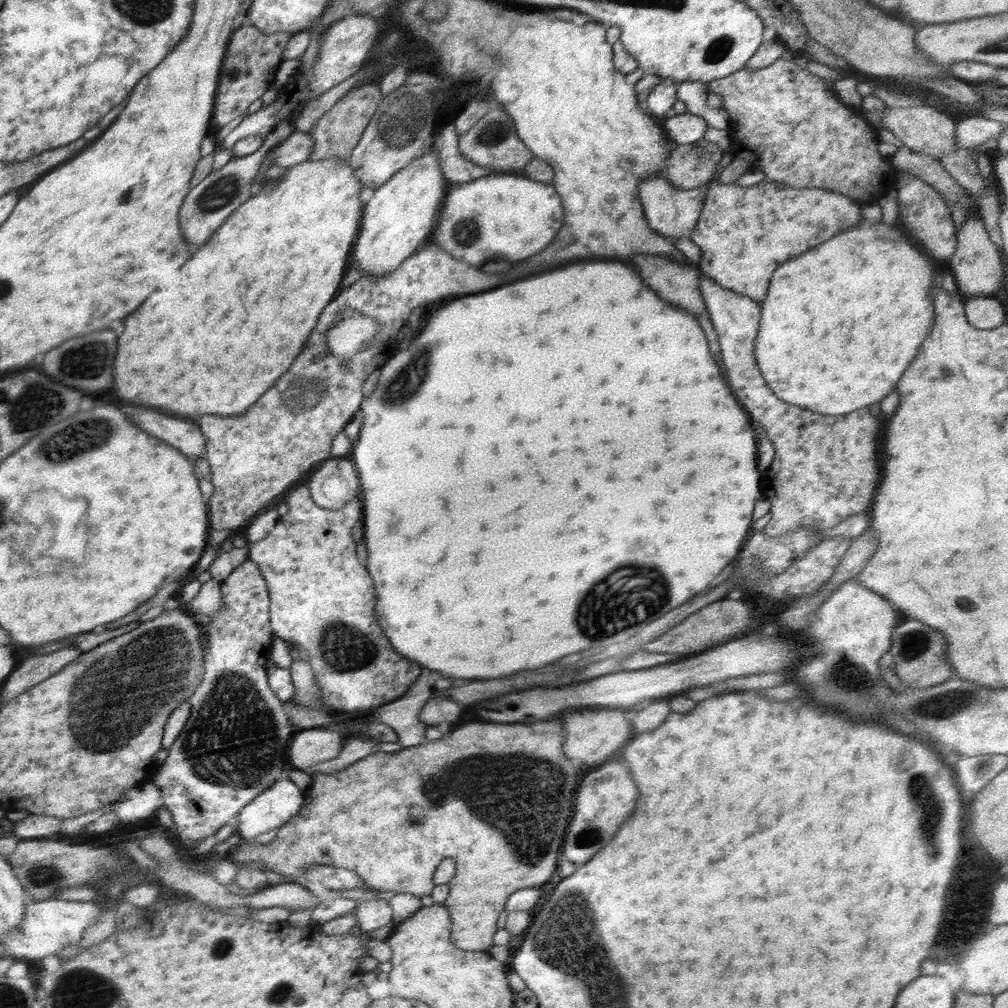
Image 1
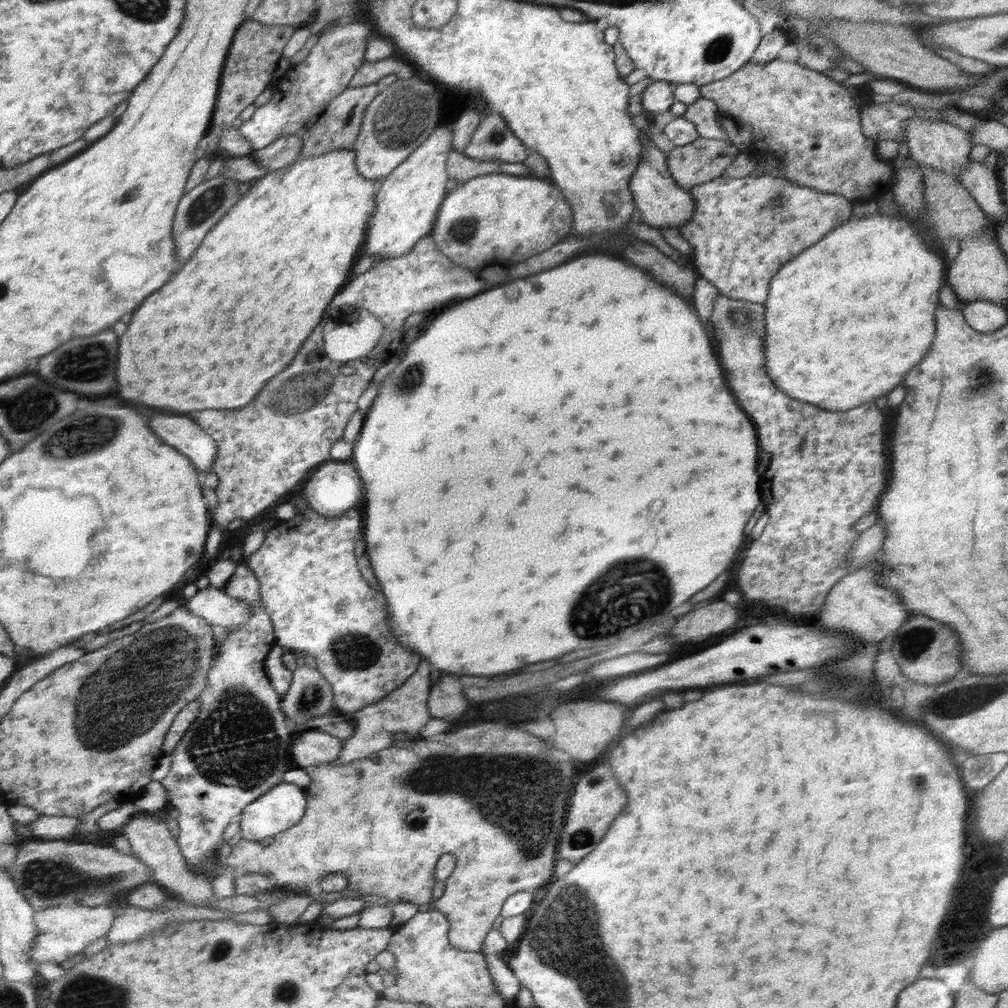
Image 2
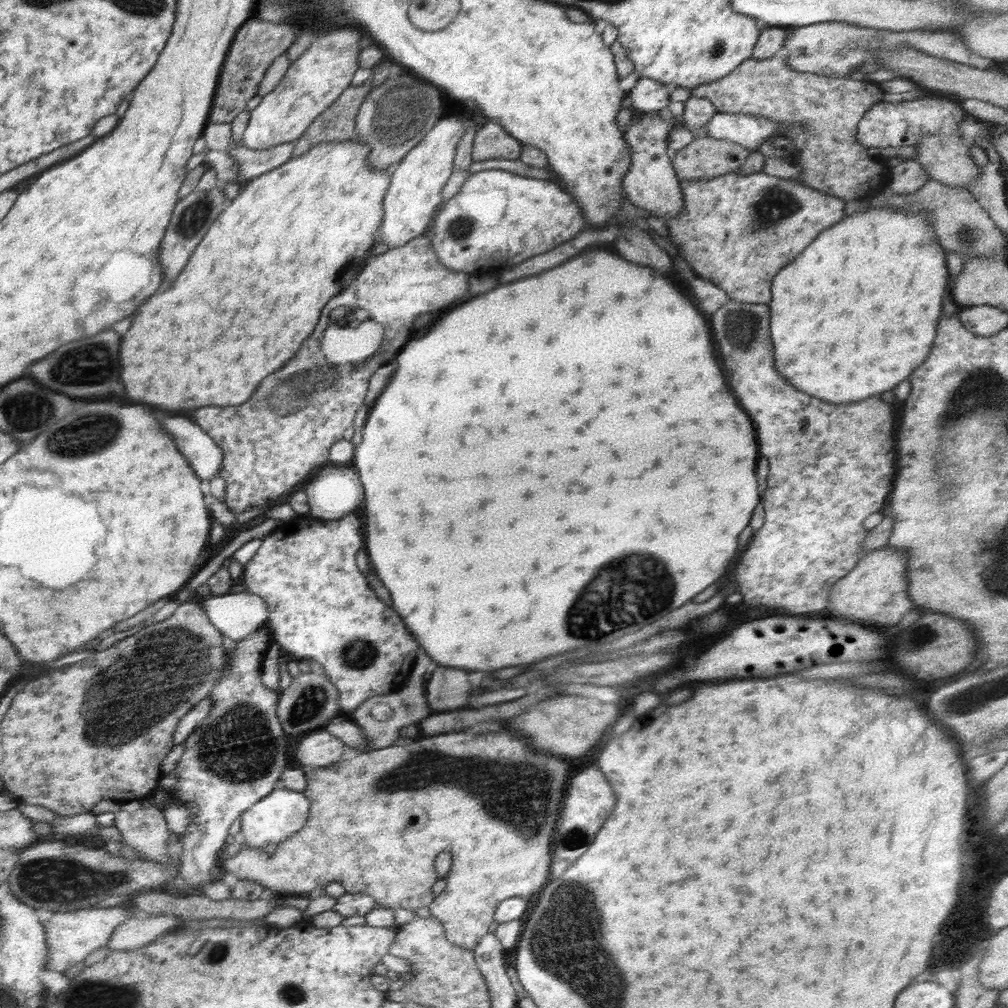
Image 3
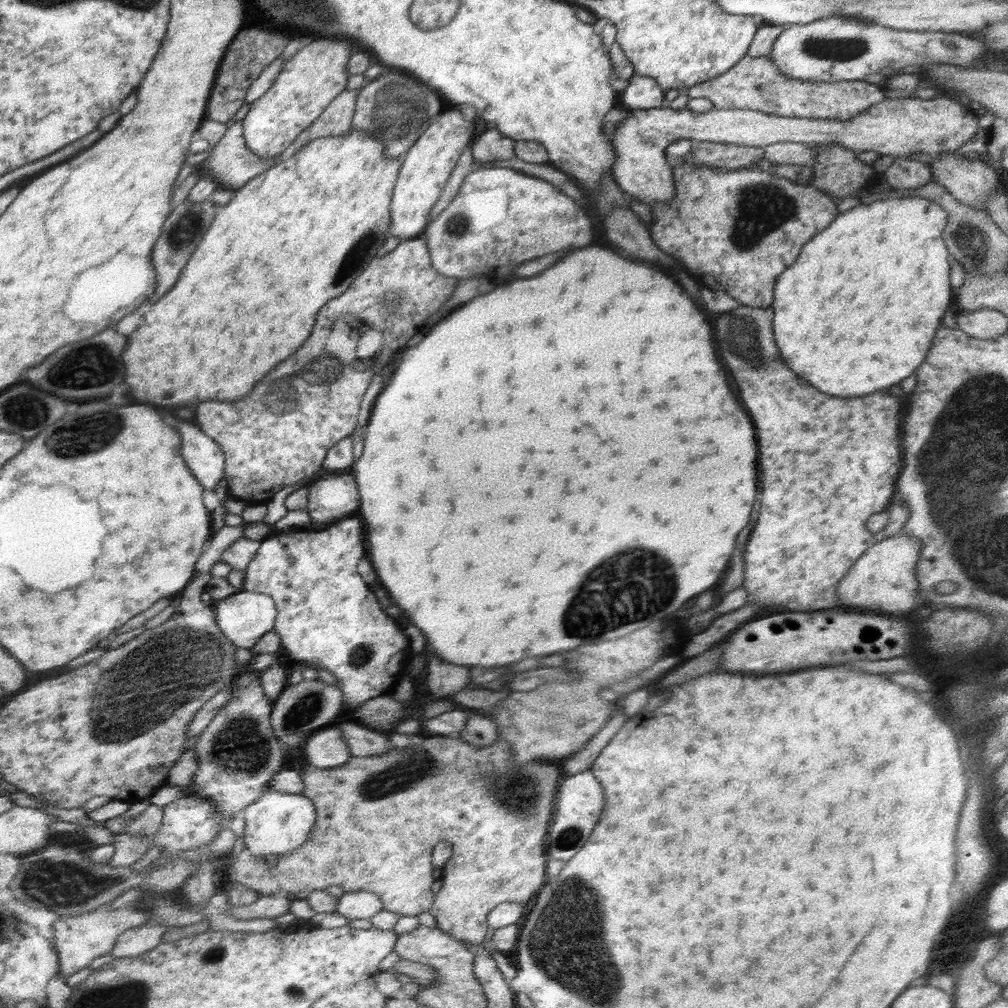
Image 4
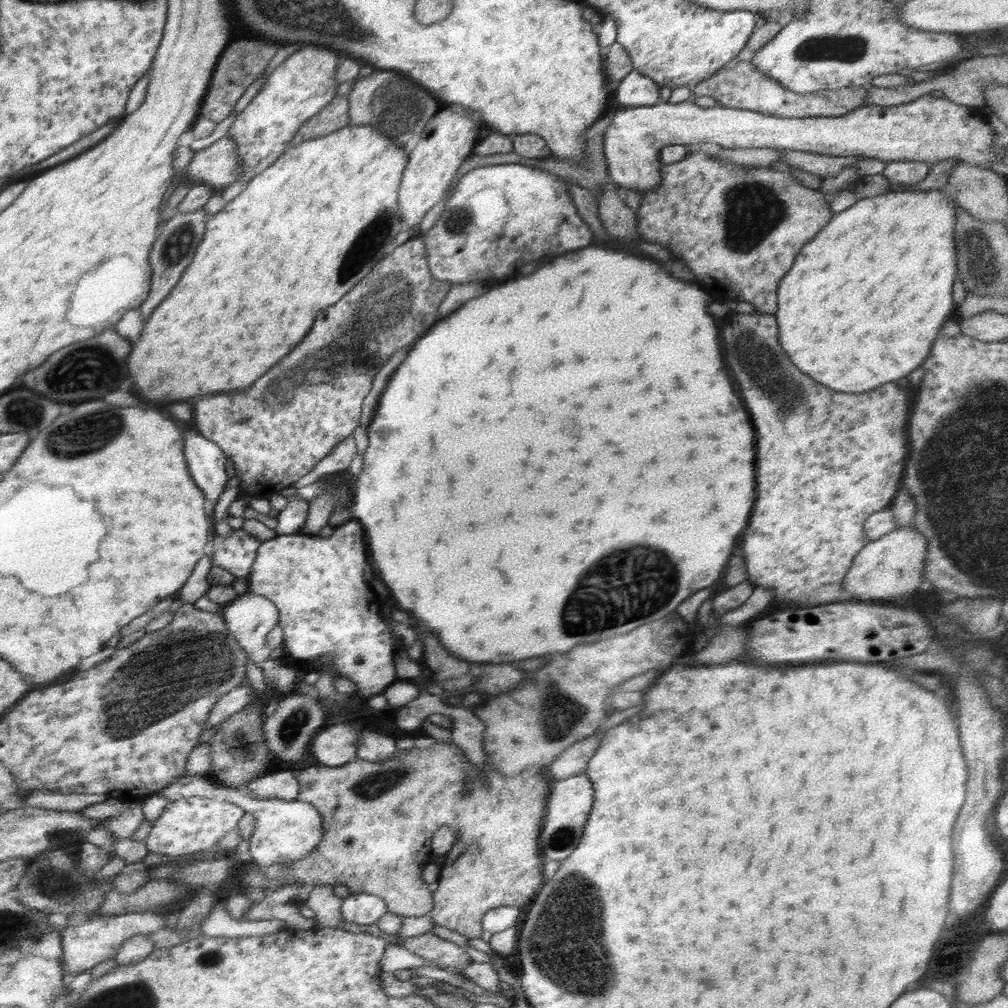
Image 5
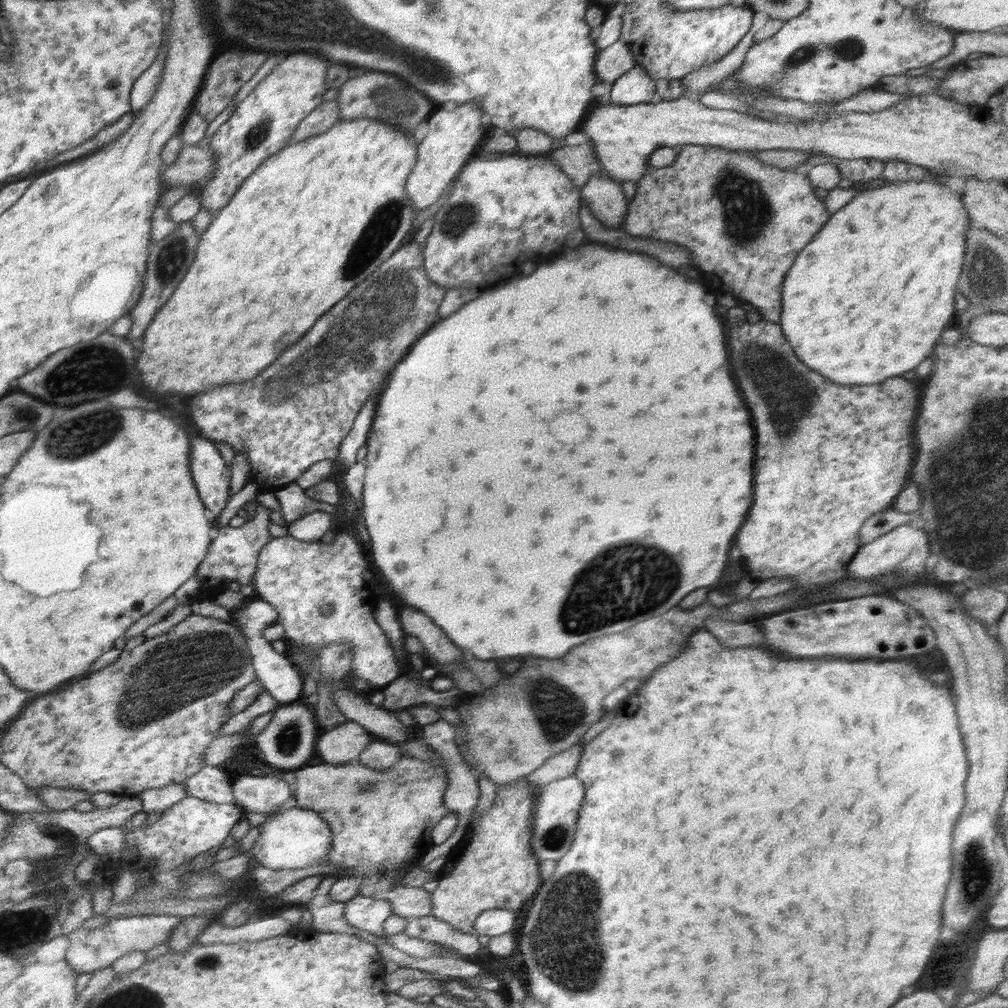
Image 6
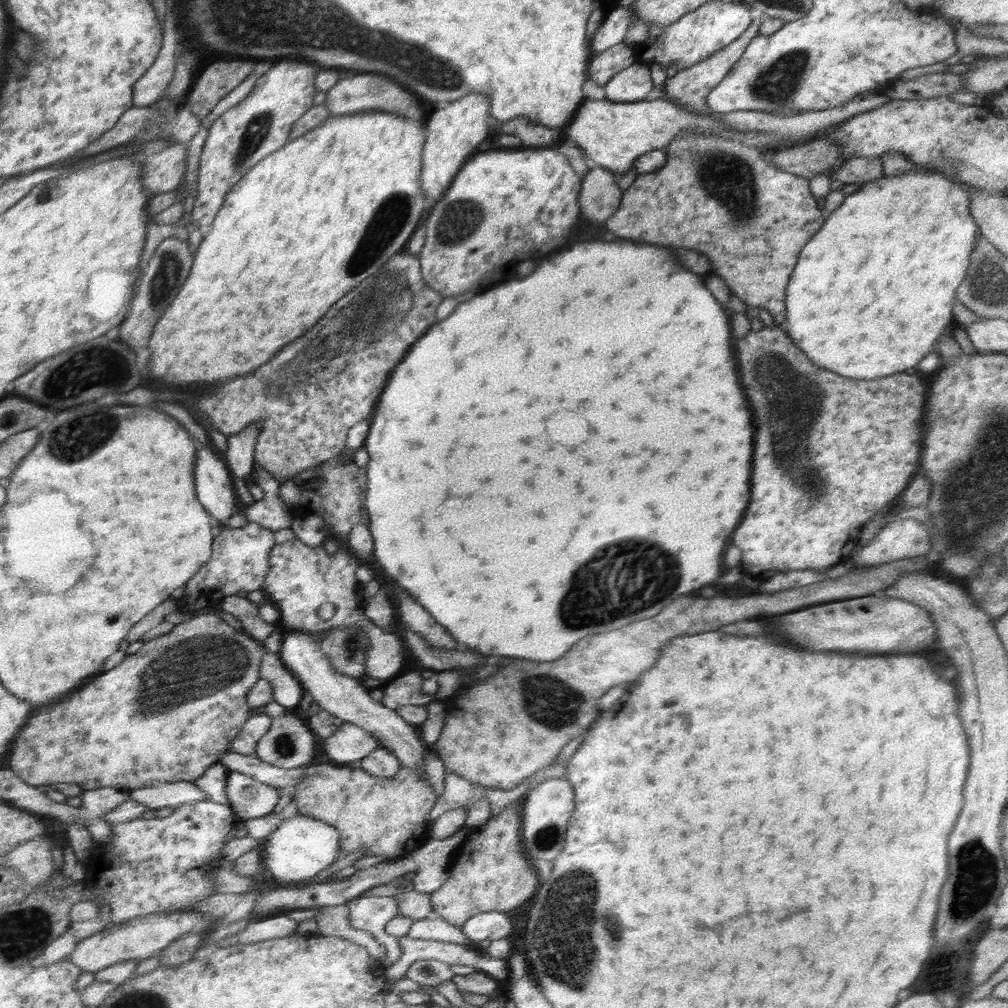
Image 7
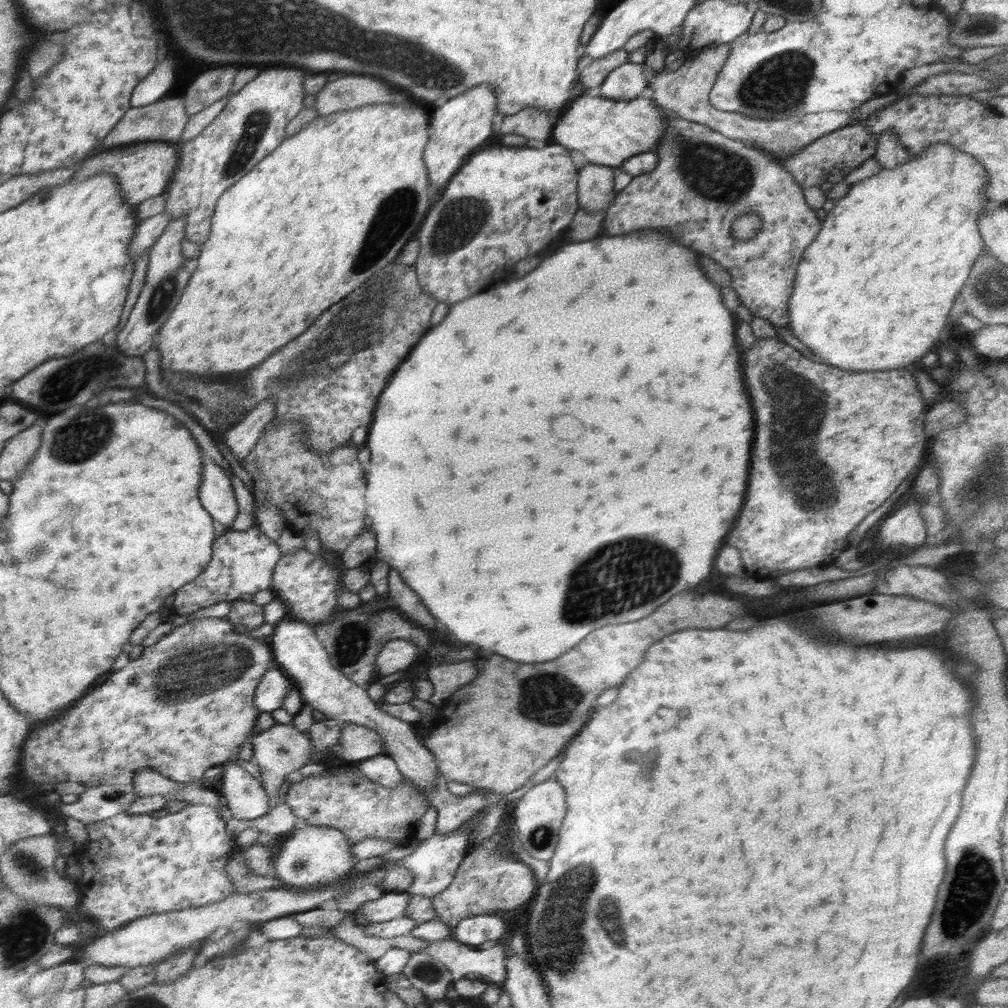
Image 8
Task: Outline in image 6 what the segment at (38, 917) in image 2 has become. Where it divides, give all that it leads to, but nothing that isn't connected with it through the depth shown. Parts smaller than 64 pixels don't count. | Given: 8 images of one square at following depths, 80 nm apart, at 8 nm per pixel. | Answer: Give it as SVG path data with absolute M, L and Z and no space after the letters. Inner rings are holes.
M152 914L133 917L123 917L111 920L100 928L78 928L67 934L70 947L66 951L65 958L68 964L78 973L94 972L101 968L111 966L121 956L133 950L152 950L167 940L173 930L181 924L183 916Z

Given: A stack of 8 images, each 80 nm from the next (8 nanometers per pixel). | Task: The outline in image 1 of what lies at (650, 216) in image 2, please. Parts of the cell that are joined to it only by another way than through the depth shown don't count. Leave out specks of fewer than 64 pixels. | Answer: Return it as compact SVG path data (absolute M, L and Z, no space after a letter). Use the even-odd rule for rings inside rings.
M658 173L649 179L639 182L639 199L643 205L644 216L652 231L669 240L687 236L696 230L697 220L704 208L707 193L707 181L702 187L694 189L679 189L666 178L665 173Z

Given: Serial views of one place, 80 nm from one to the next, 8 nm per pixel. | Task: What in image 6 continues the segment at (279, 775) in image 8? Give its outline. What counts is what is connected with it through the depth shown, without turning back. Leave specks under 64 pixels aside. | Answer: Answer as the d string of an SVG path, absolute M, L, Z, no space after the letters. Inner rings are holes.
M304 699L278 706L268 726L254 740L254 748L260 760L277 769L295 770L310 761L316 750L316 737L321 733L313 712L314 708L308 707Z

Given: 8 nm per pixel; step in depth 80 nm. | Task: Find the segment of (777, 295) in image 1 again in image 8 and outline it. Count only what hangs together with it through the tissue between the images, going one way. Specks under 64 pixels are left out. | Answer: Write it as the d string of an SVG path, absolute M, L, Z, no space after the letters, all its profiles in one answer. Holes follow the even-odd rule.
M934 142L924 147L919 155L913 155L910 162L897 166L895 169L884 169L867 179L851 185L845 197L835 203L827 215L822 218L820 233L804 251L797 268L793 293L789 298L789 324L796 338L800 339L812 350L813 354L824 360L824 364L836 370L852 372L890 371L902 368L911 370L911 365L921 359L932 346L937 344L940 331L949 320L952 303L956 294L960 293L969 277L976 259L985 248L979 232L979 216L987 208L988 198L985 195L989 180L982 164L971 154L958 150L948 143Z

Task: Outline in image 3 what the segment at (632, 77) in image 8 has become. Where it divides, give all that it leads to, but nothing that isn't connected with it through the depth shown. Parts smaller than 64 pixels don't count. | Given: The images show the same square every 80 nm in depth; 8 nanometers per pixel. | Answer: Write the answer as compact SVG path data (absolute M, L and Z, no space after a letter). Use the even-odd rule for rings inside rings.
M640 77L627 96L634 109L646 114L668 107L672 102L671 91L672 87L669 88L653 78Z

